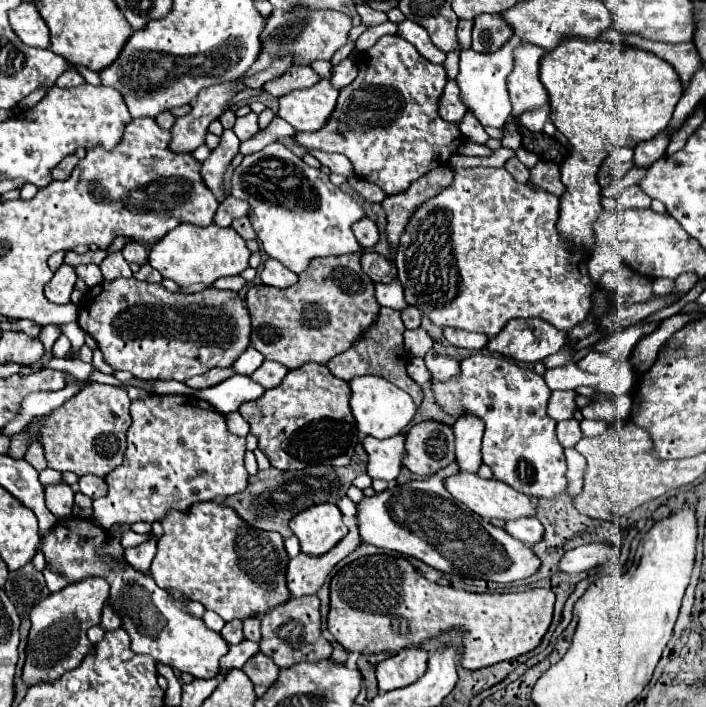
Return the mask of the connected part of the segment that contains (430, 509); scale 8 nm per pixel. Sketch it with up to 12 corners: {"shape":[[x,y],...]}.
{"shape":[[434,477],[358,503],[364,543],[512,583],[540,559]]}

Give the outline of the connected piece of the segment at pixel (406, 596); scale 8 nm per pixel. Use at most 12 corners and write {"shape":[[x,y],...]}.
{"shape":[[368,555],[330,581],[348,651],[464,633],[462,667],[532,651],[554,593],[468,593]]}

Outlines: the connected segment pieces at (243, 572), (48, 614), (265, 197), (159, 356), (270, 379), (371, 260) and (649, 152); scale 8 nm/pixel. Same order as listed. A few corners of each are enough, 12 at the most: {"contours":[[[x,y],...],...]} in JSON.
{"contours":[[[214,501],[176,509],[164,589],[224,621],[288,601],[282,535]],[[108,583],[66,585],[32,609],[22,681],[54,683],[92,651]],[[278,141],[232,173],[266,255],[356,253],[352,195]],[[102,281],[78,325],[140,379],[230,367],[250,343],[236,291]],[[266,359],[252,379],[266,389],[276,387],[288,369]],[[364,251],[360,263],[372,281],[390,283],[396,269],[380,253]],[[666,131],[634,147],[636,165],[652,165],[668,147]]]}

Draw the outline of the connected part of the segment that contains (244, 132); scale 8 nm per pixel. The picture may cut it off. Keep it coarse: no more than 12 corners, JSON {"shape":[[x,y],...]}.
{"shape":[[252,111],[240,117],[234,133],[240,141],[260,131],[258,115]]}

